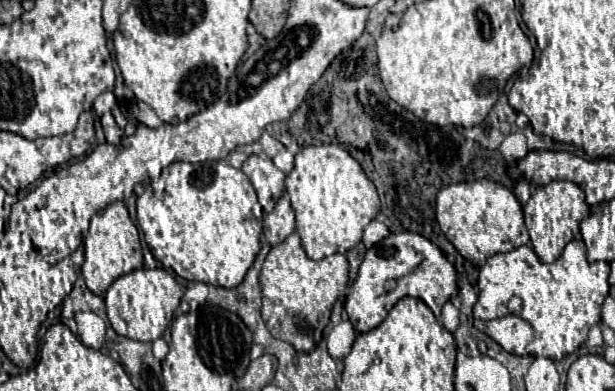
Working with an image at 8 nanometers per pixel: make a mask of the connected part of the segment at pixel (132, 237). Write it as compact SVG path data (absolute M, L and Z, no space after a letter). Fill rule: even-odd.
M112 202L92 218L90 232L84 240L84 248L86 248L86 260L82 264L82 276L86 280L86 286L96 296L102 296L108 290L108 286L122 274L144 268L140 236L136 224L128 216L124 202Z

